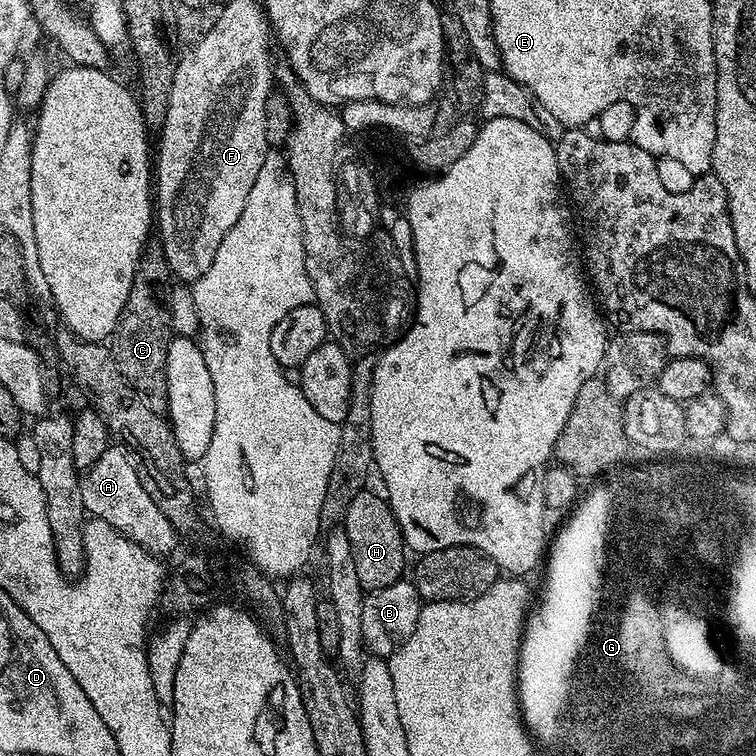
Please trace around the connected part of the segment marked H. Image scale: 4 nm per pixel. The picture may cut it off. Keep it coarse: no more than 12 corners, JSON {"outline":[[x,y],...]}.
{"outline":[[359,492],[342,521],[358,582],[405,575],[404,536],[387,499]]}

